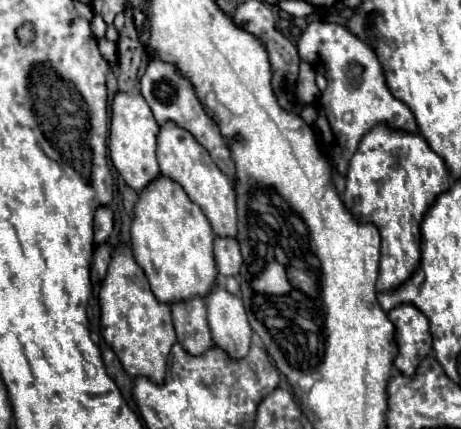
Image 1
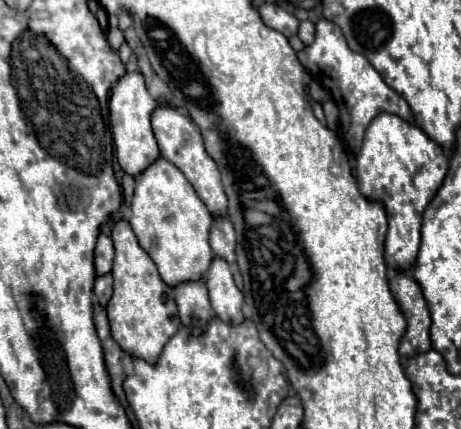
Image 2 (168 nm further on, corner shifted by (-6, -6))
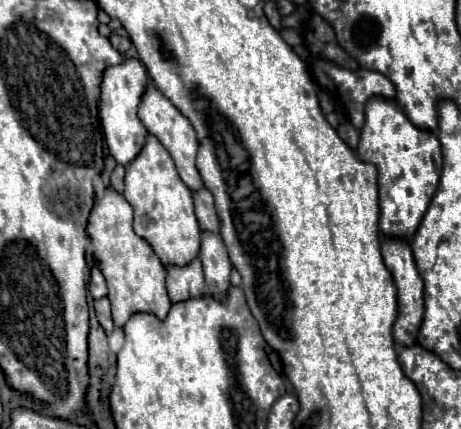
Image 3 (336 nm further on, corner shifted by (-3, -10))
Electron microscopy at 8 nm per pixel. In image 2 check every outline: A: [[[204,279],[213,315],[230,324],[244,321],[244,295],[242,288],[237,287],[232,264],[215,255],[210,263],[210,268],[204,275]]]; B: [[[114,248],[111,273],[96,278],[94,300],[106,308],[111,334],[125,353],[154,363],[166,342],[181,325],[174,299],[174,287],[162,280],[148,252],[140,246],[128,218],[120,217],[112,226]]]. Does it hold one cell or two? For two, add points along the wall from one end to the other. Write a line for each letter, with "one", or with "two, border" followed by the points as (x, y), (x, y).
A: one
B: two, border (111, 273), (112, 292), (106, 307)

